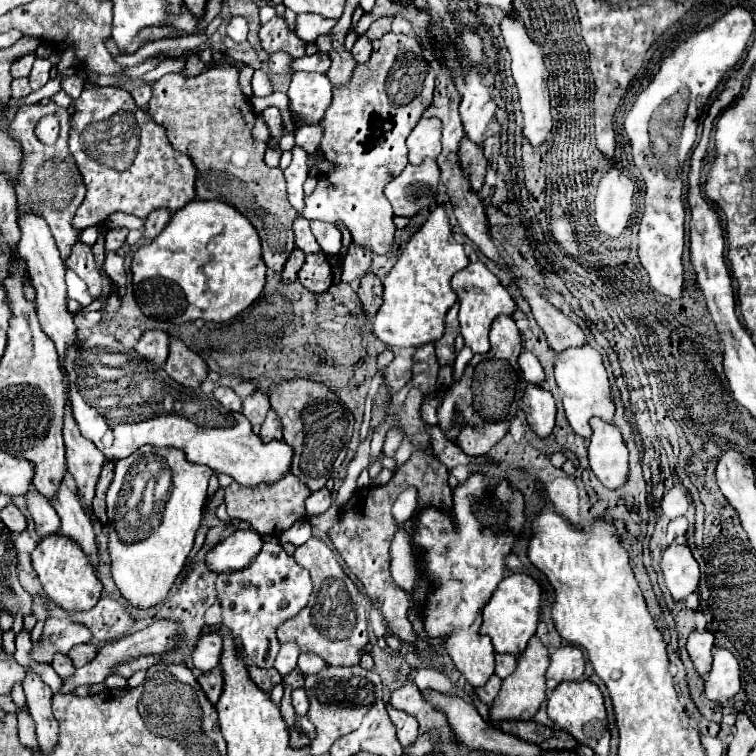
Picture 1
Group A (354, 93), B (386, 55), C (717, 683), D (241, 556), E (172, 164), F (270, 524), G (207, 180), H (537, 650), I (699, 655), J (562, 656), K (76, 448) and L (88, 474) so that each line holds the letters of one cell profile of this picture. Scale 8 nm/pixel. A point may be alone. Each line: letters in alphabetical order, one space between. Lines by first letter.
A B
C
D
E
F
G
H
I
J
K L

